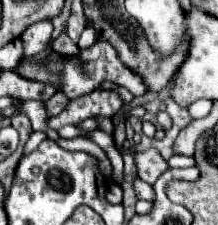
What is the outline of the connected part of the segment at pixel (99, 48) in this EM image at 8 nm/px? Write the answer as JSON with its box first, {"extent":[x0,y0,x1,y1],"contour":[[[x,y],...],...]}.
{"extent":[19,40,147,98],"contour":[[[97,40],[91,48],[87,50],[81,50],[79,56],[75,58],[63,58],[63,66],[65,66],[65,72],[63,76],[53,76],[45,70],[43,62],[39,62],[37,66],[25,66],[25,62],[19,66],[19,72],[25,76],[25,78],[35,78],[35,80],[41,80],[41,82],[61,82],[61,92],[67,96],[67,98],[79,98],[83,94],[89,94],[93,92],[101,82],[109,80],[109,82],[115,82],[123,88],[127,88],[133,96],[143,96],[147,94],[147,86],[143,82],[143,78],[139,74],[135,74],[133,70],[129,70],[117,56],[115,48],[109,44],[109,42],[103,42],[103,40]]]}

